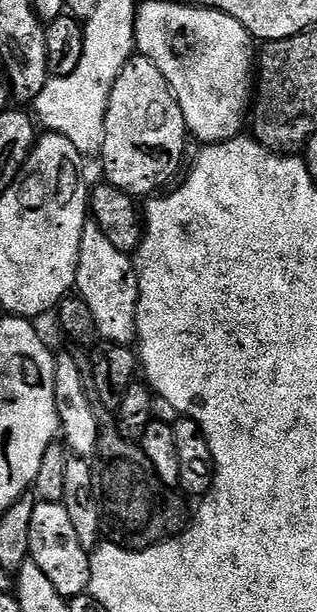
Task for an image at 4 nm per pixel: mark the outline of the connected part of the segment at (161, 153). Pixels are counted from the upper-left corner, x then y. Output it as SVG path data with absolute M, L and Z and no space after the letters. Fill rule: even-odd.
M132 55L113 85L107 106L101 152L106 182L132 197L154 196L163 189L158 187L181 171L187 146L187 122L161 69L144 55Z

